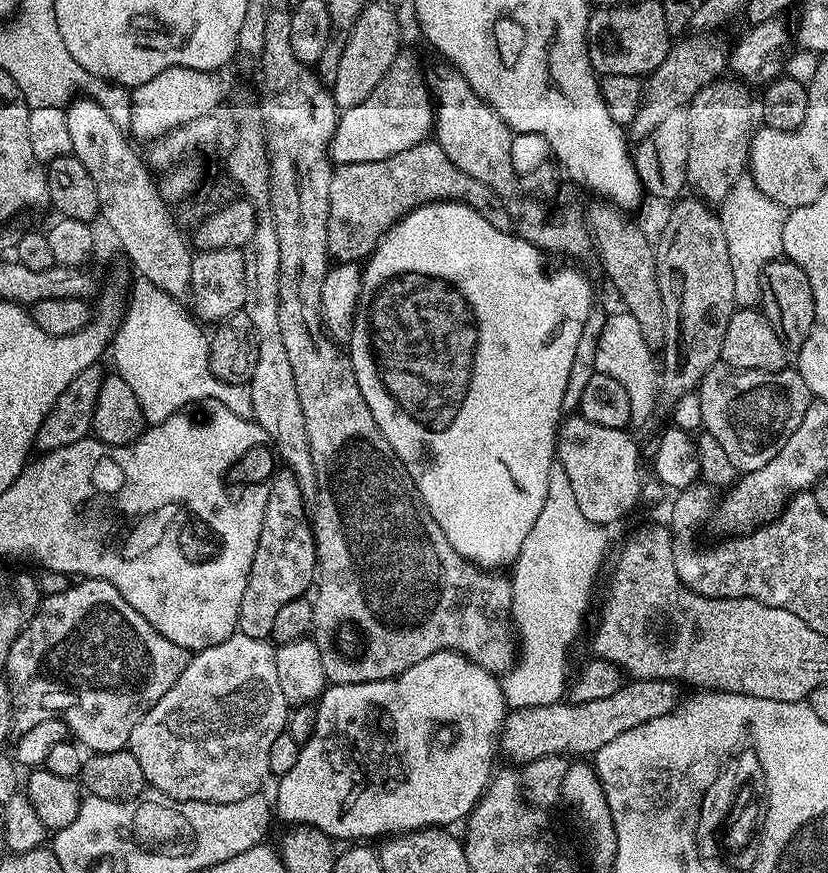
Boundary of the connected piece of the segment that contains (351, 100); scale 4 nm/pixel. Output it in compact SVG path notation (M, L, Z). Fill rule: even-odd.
M367 3L347 29L347 36L334 68L330 91L337 109L344 111L362 102L370 90L381 81L389 66L396 59L398 49L398 22L384 6Z

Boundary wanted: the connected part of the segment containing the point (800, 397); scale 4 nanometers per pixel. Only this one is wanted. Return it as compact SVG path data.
M717 362L700 380L700 419L703 431L718 438L722 450L741 473L747 474L766 466L774 454L798 430L802 414L806 414L810 393L799 371L785 366L780 372L738 370Z

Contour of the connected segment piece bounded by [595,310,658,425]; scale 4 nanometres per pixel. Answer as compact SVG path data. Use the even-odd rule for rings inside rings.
M618 310L613 316L609 315L602 326L602 334L596 347L595 371L614 378L620 382L629 399L629 414L631 423L644 424L656 408L658 400L658 380L652 377L653 349L648 348L638 328L637 319L632 318L625 310Z

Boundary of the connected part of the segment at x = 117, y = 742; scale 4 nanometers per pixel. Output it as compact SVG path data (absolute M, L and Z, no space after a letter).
M84 578L73 584L76 584L73 588L64 588L61 592L54 593L53 596L45 595L40 601L40 607L37 608L36 613L28 621L28 625L18 634L14 646L10 646L8 660L3 664L2 668L3 671L8 671L6 673L6 679L8 689L12 695L12 731L13 733L19 734L30 730L30 726L38 726L38 722L60 720L67 726L69 733L73 737L75 735L77 736L75 739L85 749L87 749L86 747L92 748L88 750L91 750L93 753L119 752L127 745L134 726L138 726L141 718L156 705L158 698L162 698L162 694L166 694L166 690L170 690L170 686L174 686L178 674L188 665L190 652L189 649L178 646L174 642L170 642L162 634L158 634L146 622L146 618L142 618L142 614L138 614L138 610L134 610L134 606L130 606L130 602L126 602L126 598L122 598L122 594L118 594L118 590L110 582Z

